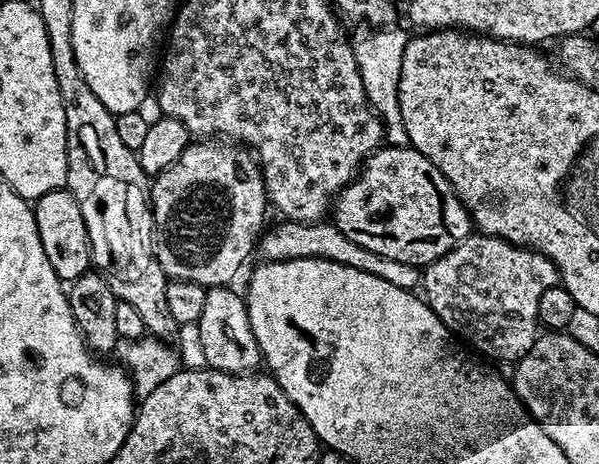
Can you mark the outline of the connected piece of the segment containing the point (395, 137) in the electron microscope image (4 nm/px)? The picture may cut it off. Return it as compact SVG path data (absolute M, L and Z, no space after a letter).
M374 29L353 44L356 65L360 69L360 81L364 83L364 93L370 102L370 108L376 112L382 122L384 139L391 147L408 147L410 138L404 129L400 117L400 65L404 62L404 49L408 38L407 32L395 29Z

